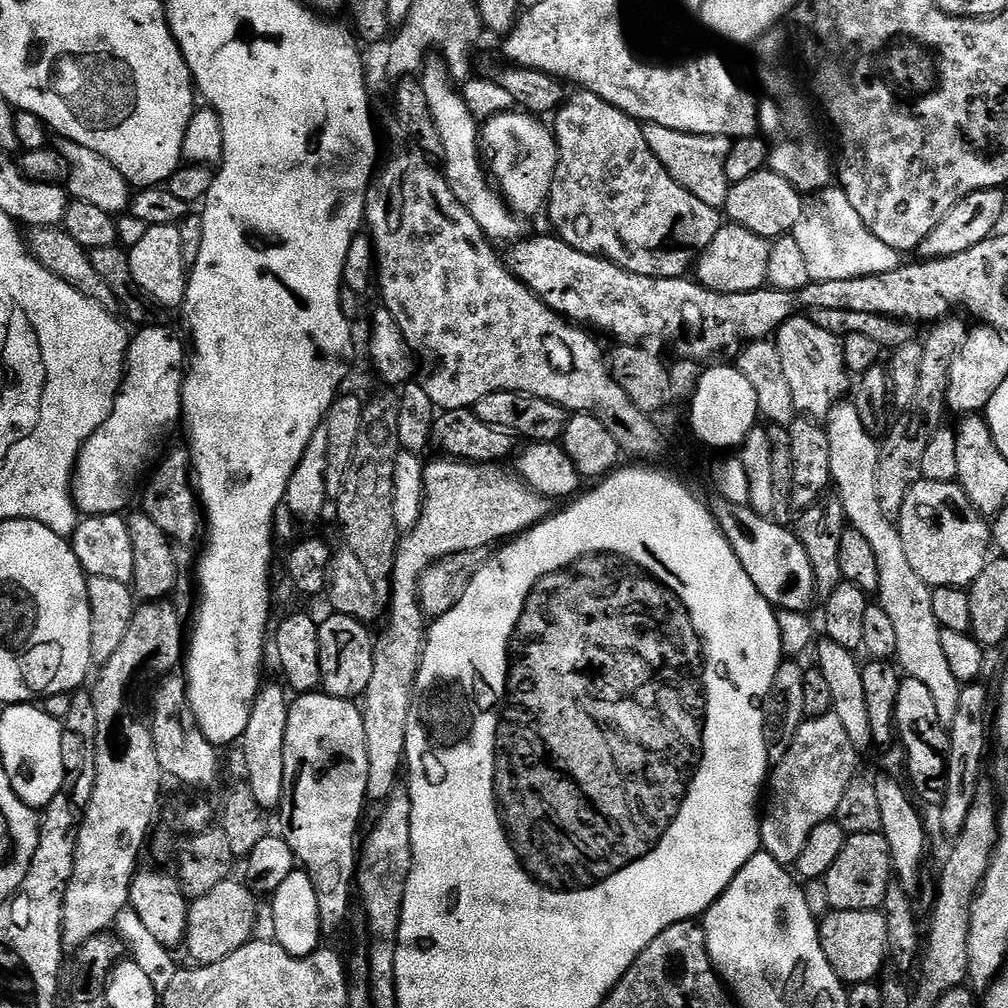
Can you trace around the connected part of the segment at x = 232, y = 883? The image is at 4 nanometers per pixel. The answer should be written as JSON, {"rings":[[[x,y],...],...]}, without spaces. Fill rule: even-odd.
{"rings":[[[236,878],[218,882],[210,894],[195,897],[188,906],[188,929],[182,945],[183,951],[188,951],[192,959],[189,961],[196,966],[213,964],[222,962],[222,958],[230,958],[234,950],[242,950],[242,946],[254,939],[257,907],[257,897],[247,884]]]}

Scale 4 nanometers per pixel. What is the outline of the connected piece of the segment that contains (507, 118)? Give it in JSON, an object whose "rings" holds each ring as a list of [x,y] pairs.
{"rings":[[[509,110],[483,121],[480,133],[482,156],[492,160],[491,175],[507,205],[517,217],[532,216],[548,203],[556,157],[556,138],[543,119],[523,110]]]}

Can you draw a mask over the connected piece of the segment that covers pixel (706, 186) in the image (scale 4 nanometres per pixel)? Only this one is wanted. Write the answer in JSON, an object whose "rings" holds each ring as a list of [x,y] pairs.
{"rings":[[[645,124],[643,129],[646,146],[660,167],[706,206],[717,210],[723,209],[730,187],[728,180],[724,177],[722,163],[726,151],[725,141],[718,140],[715,136],[684,135],[653,124]]]}

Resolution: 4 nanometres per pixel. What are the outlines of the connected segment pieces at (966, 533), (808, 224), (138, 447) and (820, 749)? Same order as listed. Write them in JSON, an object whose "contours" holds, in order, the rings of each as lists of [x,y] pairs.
{"contours":[[[[917,480],[906,494],[906,502],[902,502],[898,527],[902,550],[906,550],[910,566],[914,566],[914,574],[918,574],[929,589],[967,589],[988,565],[989,523],[970,506],[959,483]]],[[[828,186],[812,199],[807,201],[794,233],[798,247],[806,258],[810,281],[842,282],[848,278],[886,274],[900,267],[901,253],[895,252],[893,248],[886,246],[886,242],[870,234],[862,218],[858,218],[854,206],[850,206],[850,198],[846,198],[839,186]]],[[[141,327],[137,331],[140,333],[129,339],[120,387],[110,414],[91,429],[76,460],[72,473],[72,501],[84,516],[123,513],[144,468],[151,469],[161,455],[160,443],[172,420],[181,419],[180,390],[186,344],[170,329],[152,327]]],[[[836,712],[805,719],[801,724],[798,734],[794,734],[794,742],[790,742],[790,750],[786,750],[786,758],[774,765],[766,781],[766,803],[760,817],[760,846],[770,854],[770,858],[774,858],[774,862],[795,865],[812,831],[822,822],[835,817],[838,802],[842,802],[842,794],[846,794],[846,786],[857,779],[856,756],[858,749],[854,742],[850,742],[850,734],[846,734]]]]}

